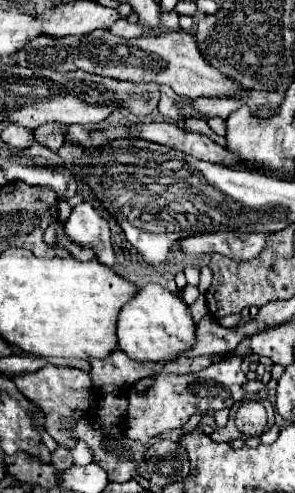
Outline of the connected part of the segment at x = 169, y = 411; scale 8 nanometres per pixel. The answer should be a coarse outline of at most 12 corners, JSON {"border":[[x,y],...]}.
{"border":[[244,356],[156,374],[128,392],[126,436],[148,442],[244,398]]}

